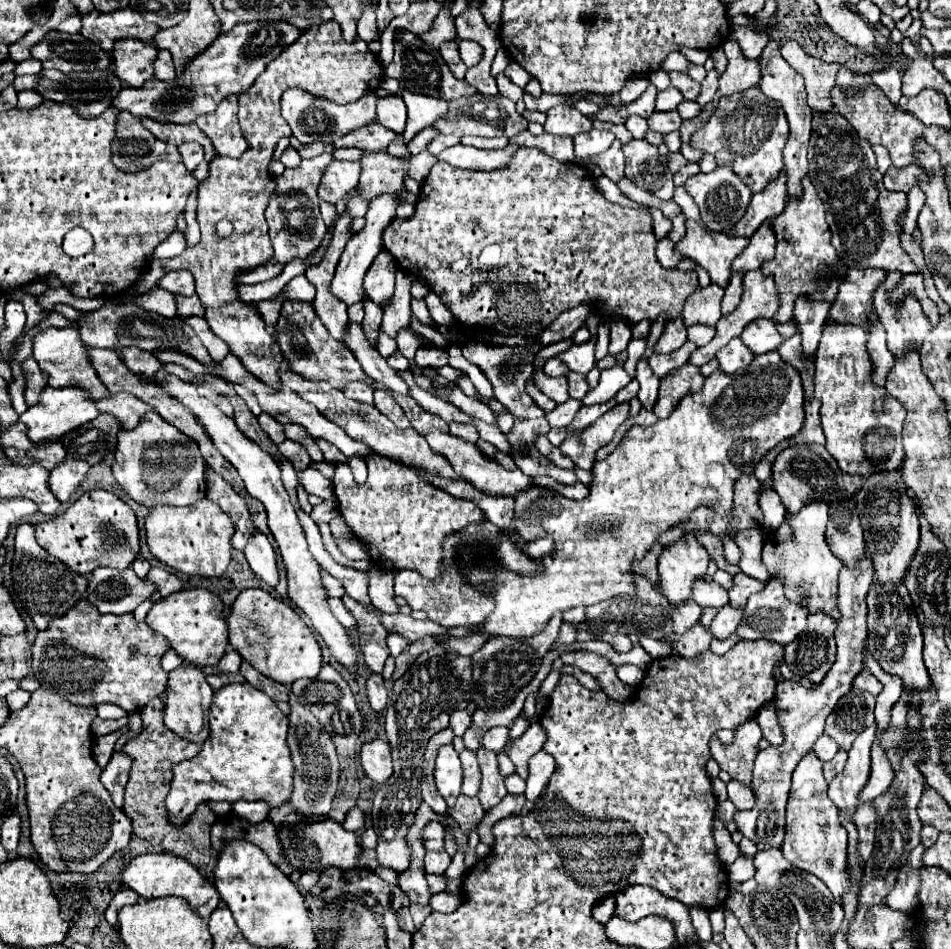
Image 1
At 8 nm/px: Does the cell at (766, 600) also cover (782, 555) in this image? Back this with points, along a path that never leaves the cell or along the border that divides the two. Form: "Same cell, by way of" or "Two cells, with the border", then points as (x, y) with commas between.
Two cells, with the border (770, 578), (783, 579), (784, 586), (786, 587), (786, 590), (788, 592)

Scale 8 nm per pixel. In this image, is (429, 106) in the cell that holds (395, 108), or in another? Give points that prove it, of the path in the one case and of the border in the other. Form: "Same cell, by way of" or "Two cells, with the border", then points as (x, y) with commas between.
Two cells, with the border (399, 93), (400, 96), (403, 98), (403, 101), (405, 102), (408, 113), (406, 127), (403, 134)

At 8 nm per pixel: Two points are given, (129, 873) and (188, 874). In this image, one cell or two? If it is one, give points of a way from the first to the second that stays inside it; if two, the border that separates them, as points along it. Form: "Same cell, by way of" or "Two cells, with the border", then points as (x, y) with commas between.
Same cell, by way of (159, 868)

